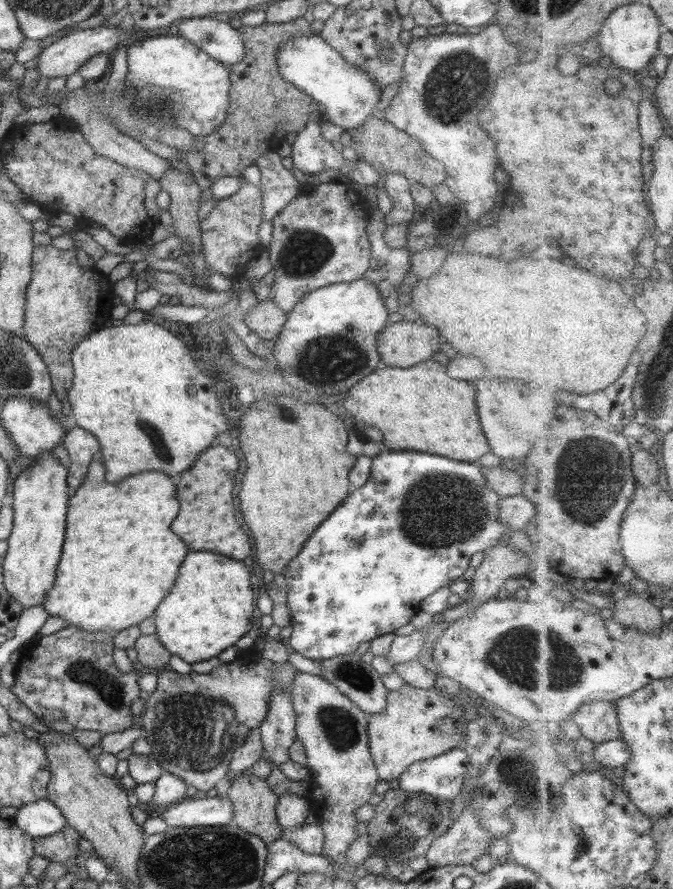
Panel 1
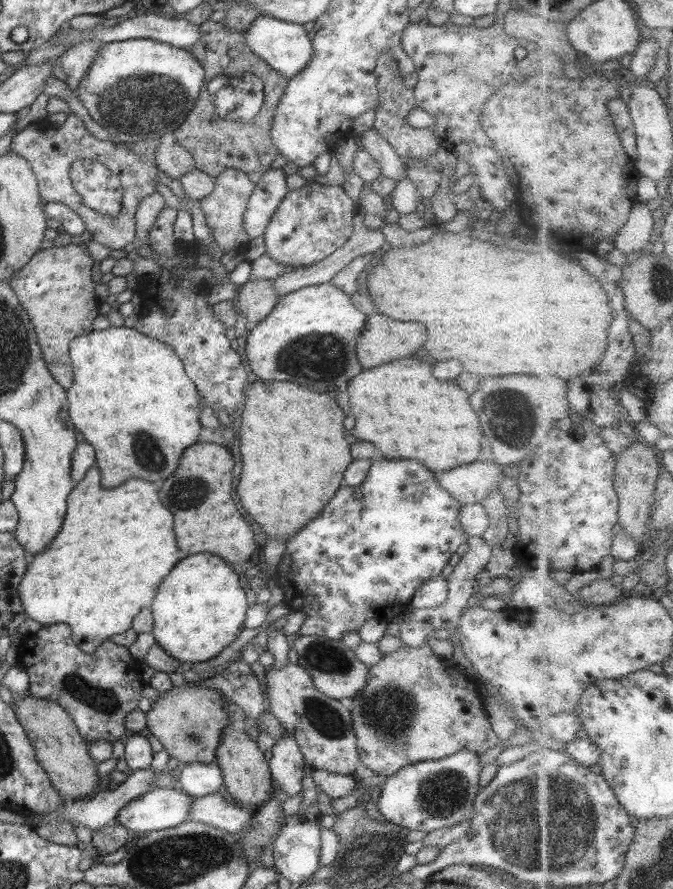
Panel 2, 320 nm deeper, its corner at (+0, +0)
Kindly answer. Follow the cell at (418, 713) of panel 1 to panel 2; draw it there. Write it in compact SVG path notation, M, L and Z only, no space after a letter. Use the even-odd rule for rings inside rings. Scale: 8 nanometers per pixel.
M401 643L394 652L383 653L381 658L368 666L365 684L351 698L351 728L356 736L356 749L360 761L374 774L392 775L402 766L423 762L424 760L439 760L451 756L459 750L467 750L480 755L489 750L499 740L491 730L486 717L484 704L479 694L479 684L472 680L461 678L445 672L445 662L439 658L427 643L411 647Z

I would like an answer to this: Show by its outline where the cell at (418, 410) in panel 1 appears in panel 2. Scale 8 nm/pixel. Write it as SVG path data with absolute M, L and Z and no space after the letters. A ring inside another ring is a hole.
M401 358L353 376L347 386L355 420L351 436L371 442L385 458L413 458L431 472L481 459L481 430L475 412L469 408L467 394L453 382L435 380L429 372L431 368L416 358Z

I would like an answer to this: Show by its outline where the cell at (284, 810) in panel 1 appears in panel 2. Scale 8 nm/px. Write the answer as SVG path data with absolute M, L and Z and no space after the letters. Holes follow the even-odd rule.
M287 733L279 737L270 748L272 757L268 760L271 780L276 784L278 792L285 793L288 797L293 797L301 791L301 777L303 776L304 760L299 750L299 745L295 742L293 735Z

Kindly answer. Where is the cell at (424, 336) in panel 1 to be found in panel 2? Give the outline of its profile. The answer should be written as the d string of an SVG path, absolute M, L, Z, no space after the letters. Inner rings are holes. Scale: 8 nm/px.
M378 313L366 315L365 330L357 336L357 342L355 342L357 360L363 368L373 368L377 364L413 356L415 351L423 346L425 336L427 336L425 328L417 322L393 321Z

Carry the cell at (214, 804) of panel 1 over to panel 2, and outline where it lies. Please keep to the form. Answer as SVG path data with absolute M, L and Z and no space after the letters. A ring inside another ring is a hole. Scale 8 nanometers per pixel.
M153 788L127 802L113 822L132 835L175 828L186 821L191 800L179 790Z

